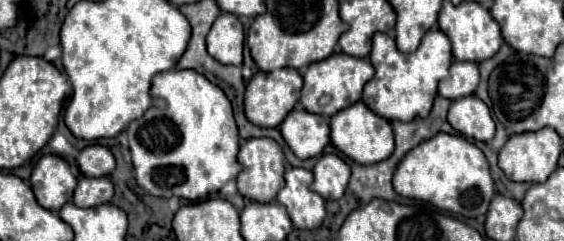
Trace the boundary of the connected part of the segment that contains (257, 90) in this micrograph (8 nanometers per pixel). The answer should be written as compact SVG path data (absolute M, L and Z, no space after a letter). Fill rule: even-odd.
M282 68L274 72L258 72L252 76L252 80L246 86L246 96L244 96L244 108L246 108L246 118L254 122L256 126L278 126L288 112L296 106L300 100L300 90L302 90L302 76L294 68Z

